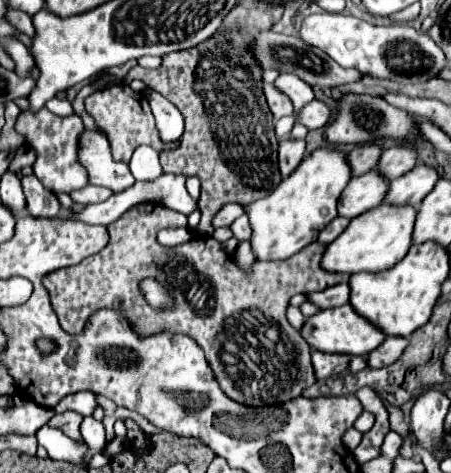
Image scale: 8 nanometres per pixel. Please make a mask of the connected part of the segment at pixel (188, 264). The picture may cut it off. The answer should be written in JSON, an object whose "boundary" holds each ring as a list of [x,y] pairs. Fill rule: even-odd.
{"boundary":[[[159,204],[135,206],[107,226],[107,232],[111,236],[107,246],[101,252],[85,258],[77,266],[61,268],[47,274],[45,288],[51,296],[51,304],[57,312],[61,328],[69,334],[81,334],[91,312],[99,308],[121,308],[131,318],[131,326],[141,336],[149,336],[157,332],[181,332],[191,336],[205,350],[207,362],[213,368],[221,390],[235,402],[261,406],[261,404],[281,404],[291,398],[297,398],[305,388],[313,386],[317,378],[311,364],[311,346],[299,336],[295,328],[291,328],[291,324],[285,318],[289,300],[299,292],[319,292],[329,286],[347,282],[349,276],[343,272],[337,274],[323,272],[321,256],[325,252],[325,244],[319,242],[311,242],[307,248],[303,248],[299,254],[287,260],[279,260],[279,262],[255,260],[249,272],[237,268],[235,260],[227,256],[221,250],[221,244],[211,236],[197,236],[175,248],[165,248],[157,242],[157,232],[161,229],[187,227],[187,221],[185,214],[169,210]],[[163,272],[165,272],[167,290],[175,300],[175,306],[155,310],[147,304],[143,292],[139,290],[139,282],[145,278],[153,278],[163,284]]]}

